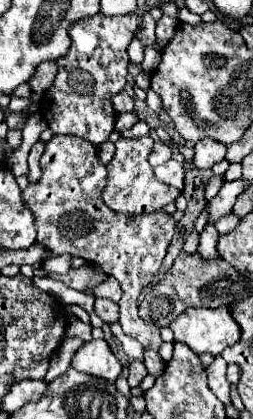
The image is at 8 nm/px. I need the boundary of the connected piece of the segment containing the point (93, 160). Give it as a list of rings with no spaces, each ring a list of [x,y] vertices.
[[[53,136],[45,144],[41,170],[41,180],[37,184],[29,184],[23,190],[23,200],[29,202],[29,210],[35,214],[37,240],[45,244],[53,256],[81,256],[83,260],[101,266],[107,276],[119,280],[123,290],[123,296],[119,300],[119,324],[123,326],[123,332],[127,336],[135,338],[145,348],[143,362],[149,374],[159,378],[165,372],[167,364],[159,356],[163,340],[157,326],[145,324],[139,318],[137,296],[151,284],[163,264],[165,250],[175,234],[173,216],[165,214],[163,210],[141,216],[125,216],[109,210],[101,202],[101,190],[105,186],[107,170],[99,160],[97,148],[81,138]]]

